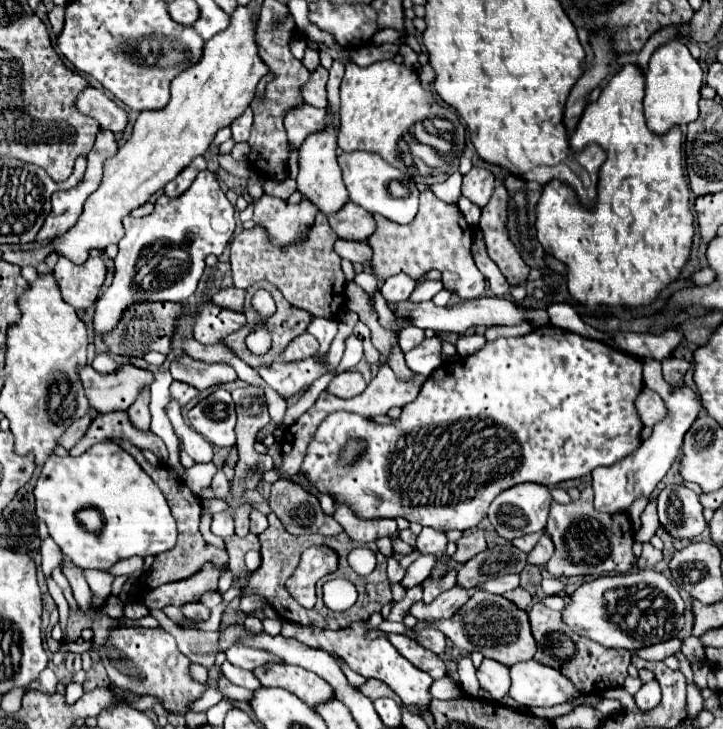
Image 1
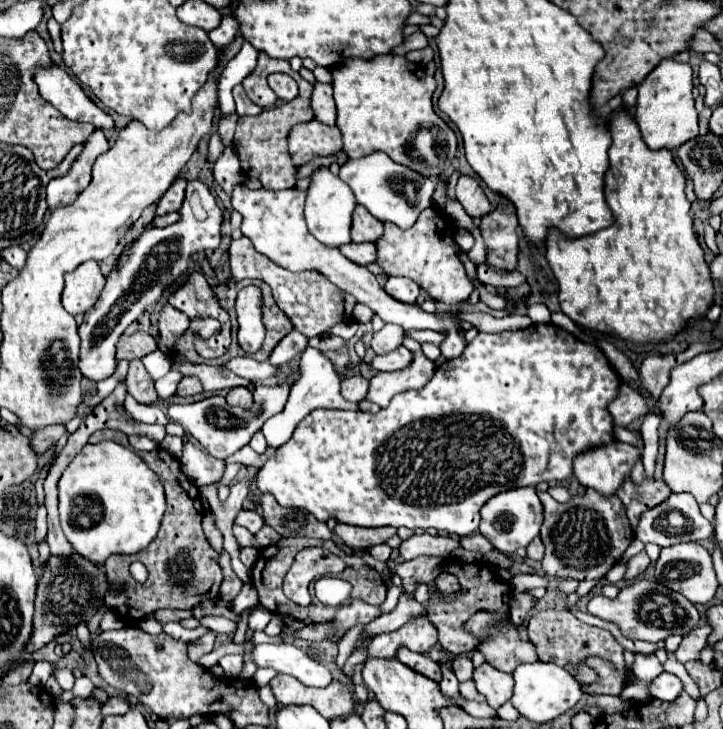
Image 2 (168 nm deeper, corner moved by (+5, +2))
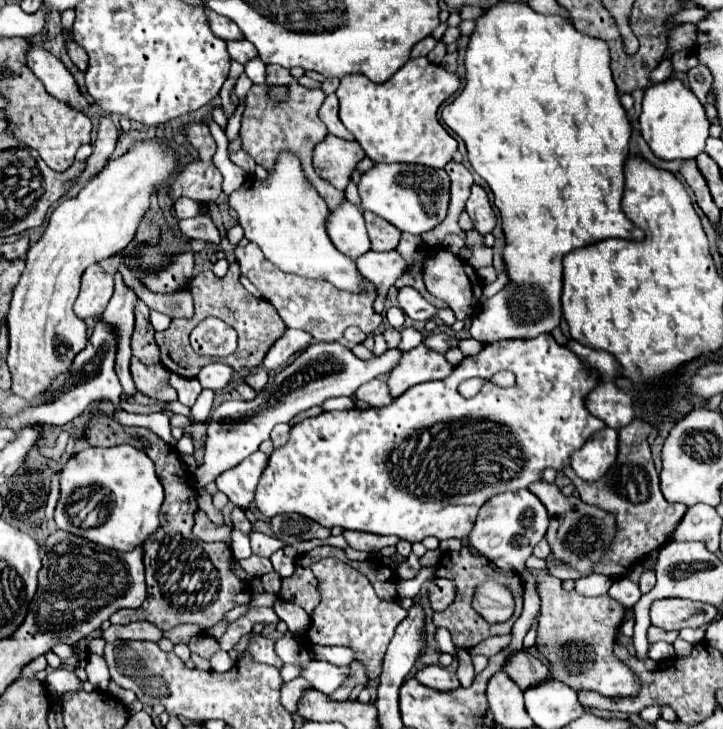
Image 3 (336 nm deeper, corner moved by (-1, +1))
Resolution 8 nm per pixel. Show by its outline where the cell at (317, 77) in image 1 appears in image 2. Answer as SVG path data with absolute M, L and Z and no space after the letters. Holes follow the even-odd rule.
M314 83L314 93L310 97L310 105L314 111L314 117L326 125L334 125L336 121L336 105L332 97L332 85L330 83Z

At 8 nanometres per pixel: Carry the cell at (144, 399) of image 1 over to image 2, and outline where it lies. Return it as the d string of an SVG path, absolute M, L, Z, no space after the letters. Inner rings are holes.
M130 361L128 377L126 377L126 387L128 393L138 401L138 403L156 403L158 395L154 391L154 381L148 377L142 361Z

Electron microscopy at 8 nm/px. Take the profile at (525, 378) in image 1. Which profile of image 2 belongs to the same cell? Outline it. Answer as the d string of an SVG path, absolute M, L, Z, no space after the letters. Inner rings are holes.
M552 323L530 325L520 331L502 331L502 333L478 333L472 343L466 345L464 353L456 359L444 361L438 365L430 383L418 391L398 393L388 407L380 409L376 415L364 411L344 411L344 409L314 409L308 417L300 421L290 441L286 441L272 459L264 463L258 473L258 489L262 493L272 493L282 507L302 507L310 511L318 521L328 521L334 517L340 523L358 525L358 527L410 527L410 529L438 529L442 535L472 535L478 531L480 523L480 507L494 495L526 485L538 485L540 481L564 481L572 477L572 461L584 451L602 447L614 441L614 421L608 411L608 403L618 397L622 381L614 367L608 363L606 355L592 343L580 341L572 333L556 327Z

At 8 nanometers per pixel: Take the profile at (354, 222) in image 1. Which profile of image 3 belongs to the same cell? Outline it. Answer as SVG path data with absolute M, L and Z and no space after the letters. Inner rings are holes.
M364 212L364 218L366 218L366 228L372 242L372 250L386 252L398 246L402 232L396 226L392 226L390 222L384 222L380 216L372 212Z

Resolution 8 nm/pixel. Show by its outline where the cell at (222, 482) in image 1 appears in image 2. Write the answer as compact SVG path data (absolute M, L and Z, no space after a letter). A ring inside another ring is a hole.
M249 445L244 446L233 455L229 456L226 464L238 462L242 465L256 465L262 467L264 463L274 455L275 449L268 447L262 454L256 453Z

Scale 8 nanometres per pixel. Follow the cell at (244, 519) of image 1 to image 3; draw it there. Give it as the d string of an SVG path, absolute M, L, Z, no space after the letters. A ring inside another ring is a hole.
M256 532L256 542L252 542L252 552L258 556L264 556L264 558L270 558L276 550L280 550L284 546L286 544L282 544L278 538L270 538L266 534Z

